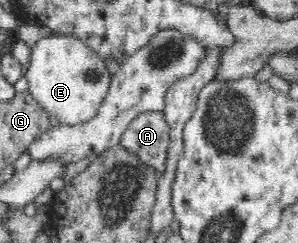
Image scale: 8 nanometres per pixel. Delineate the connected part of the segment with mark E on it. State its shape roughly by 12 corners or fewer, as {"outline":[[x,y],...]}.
{"outline":[[55,31],[31,47],[26,80],[60,123],[96,114],[106,63]]}

